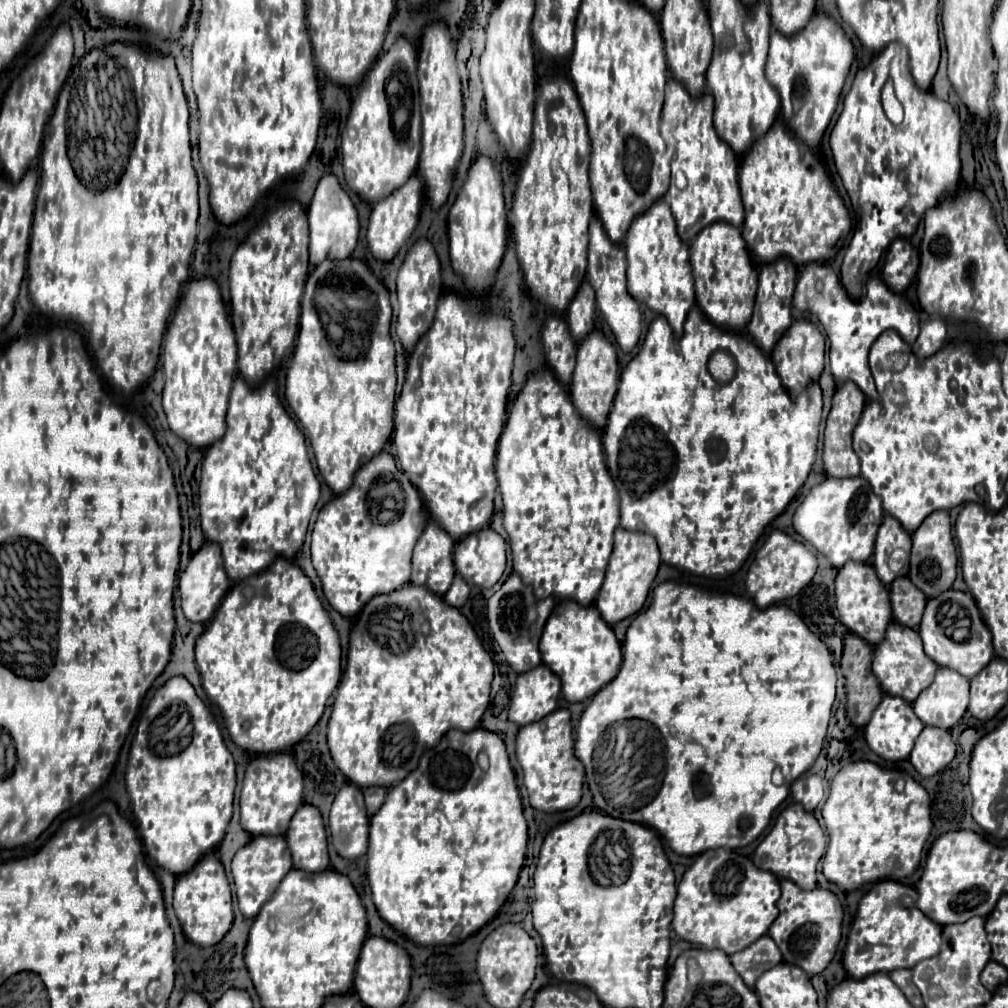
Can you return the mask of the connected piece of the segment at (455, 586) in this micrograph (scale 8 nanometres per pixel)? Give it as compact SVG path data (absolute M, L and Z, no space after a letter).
M455 574L455 580L453 580L449 592L443 596L445 602L451 604L451 606L455 606L455 608L461 608L465 604L467 596L469 596L469 584L463 580L461 574Z

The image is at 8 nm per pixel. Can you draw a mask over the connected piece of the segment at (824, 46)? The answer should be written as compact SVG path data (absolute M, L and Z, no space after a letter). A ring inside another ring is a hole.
M817 10L809 28L797 36L781 36L771 32L771 48L767 58L767 80L781 94L781 120L813 150L819 146L827 124L839 104L845 78L851 70L855 48L845 30L825 12ZM795 106L799 108L795 112Z

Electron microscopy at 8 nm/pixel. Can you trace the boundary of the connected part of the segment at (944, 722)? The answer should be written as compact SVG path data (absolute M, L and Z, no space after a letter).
M939 668L935 680L913 702L915 714L927 726L953 728L967 710L969 680L949 668Z

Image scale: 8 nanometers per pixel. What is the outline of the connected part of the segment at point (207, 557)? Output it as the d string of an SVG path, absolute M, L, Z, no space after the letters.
M209 540L203 542L203 546L191 556L187 568L179 576L179 594L181 594L181 608L191 622L207 622L213 618L221 598L229 590L231 582L229 576L225 574L223 568L223 556L221 556L221 546L213 544Z

